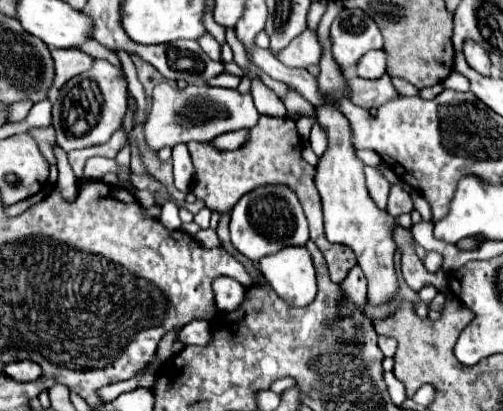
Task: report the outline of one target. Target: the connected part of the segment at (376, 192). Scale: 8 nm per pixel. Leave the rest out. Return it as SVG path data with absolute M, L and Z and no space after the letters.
M365 166L365 180L367 180L367 190L369 196L373 198L373 202L385 210L387 206L387 194L389 194L389 180L385 178L385 174L379 168L373 166Z

